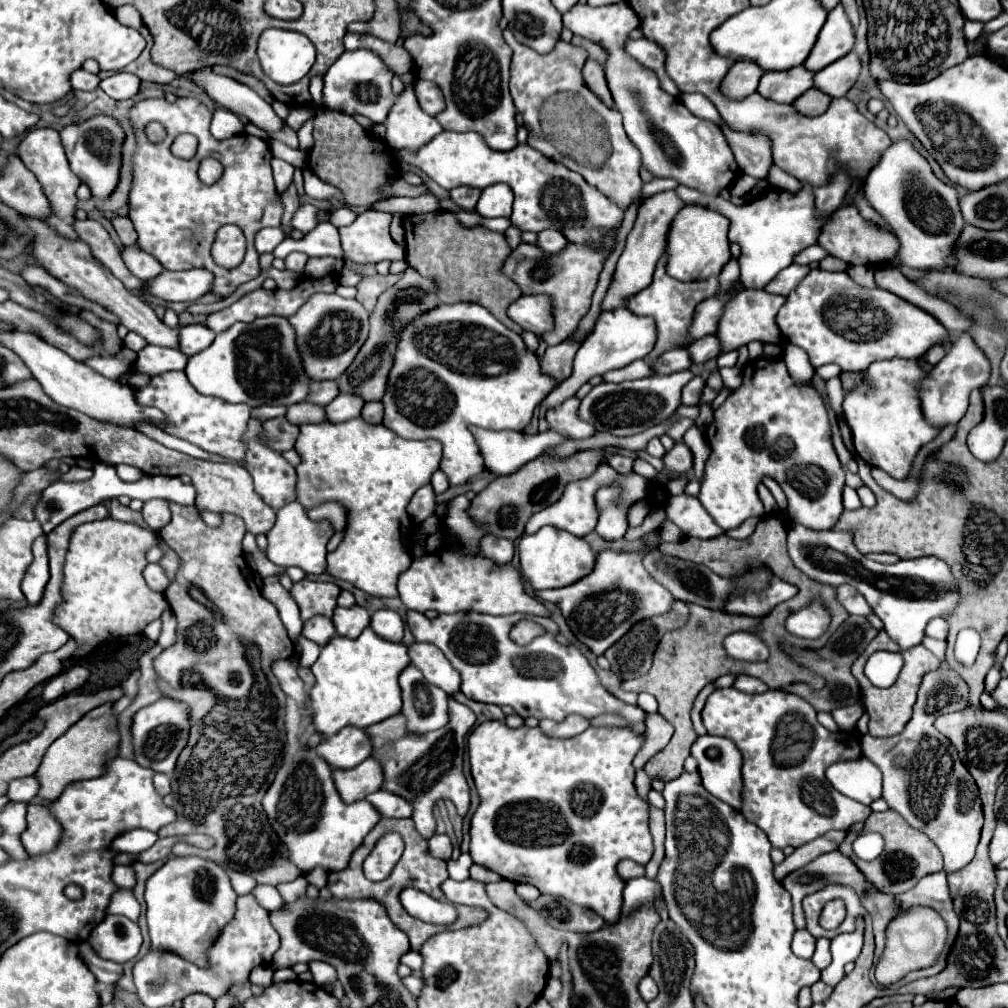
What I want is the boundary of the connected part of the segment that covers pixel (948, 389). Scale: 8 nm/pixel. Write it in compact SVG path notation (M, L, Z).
M960 334L948 348L948 354L942 358L942 362L936 364L930 370L930 374L920 382L920 398L926 420L934 426L958 424L966 414L970 392L982 388L988 382L988 378L990 378L990 362L986 354L978 348L978 344L970 334Z

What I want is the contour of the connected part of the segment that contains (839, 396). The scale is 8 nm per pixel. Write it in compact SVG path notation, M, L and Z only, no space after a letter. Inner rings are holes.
M830 378L826 382L826 396L828 396L828 402L832 406L832 410L838 414L842 410L842 400L844 400L844 390L842 390L842 382L840 378Z

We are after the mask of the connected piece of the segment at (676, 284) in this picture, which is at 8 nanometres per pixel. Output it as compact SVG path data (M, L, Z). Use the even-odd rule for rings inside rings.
M666 254L658 260L656 272L654 272L654 280L648 288L640 290L638 294L634 294L632 300L626 302L626 308L636 314L636 316L650 316L656 322L656 346L654 350L646 356L646 360L656 360L660 354L674 350L674 348L684 348L688 346L692 340L688 338L688 326L692 324L692 314L694 308L716 294L716 286L718 284L718 276L716 278L706 278L704 282L680 282L676 278L670 278L666 274Z

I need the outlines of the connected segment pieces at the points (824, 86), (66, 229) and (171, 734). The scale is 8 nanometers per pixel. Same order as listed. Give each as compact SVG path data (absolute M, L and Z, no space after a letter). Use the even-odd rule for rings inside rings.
M852 50L850 54L842 56L834 64L816 72L814 86L820 88L822 92L826 92L832 98L846 96L846 92L854 86L856 78L860 76L860 68L862 68L860 56Z
M30 128L26 134L28 136L24 136L24 140L18 144L18 156L26 164L26 168L38 178L38 182L44 188L46 198L52 202L52 218L40 218L40 220L46 222L48 228L56 230L60 236L76 240L78 234L74 230L74 222L76 222L74 214L76 214L76 204L78 204L76 190L80 186L80 180L68 166L64 148L60 144L60 134L54 128Z
M160 698L158 702L142 708L132 722L132 736L134 736L134 752L136 762L140 766L152 768L154 772L172 774L180 752L186 748L190 734L188 722L188 704L174 700L174 698Z

